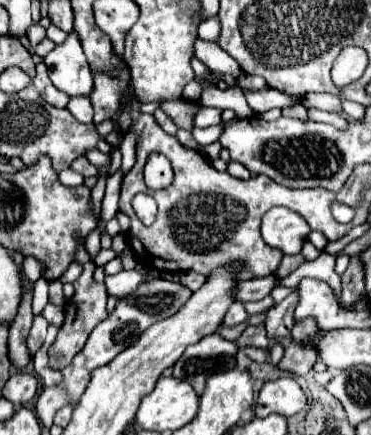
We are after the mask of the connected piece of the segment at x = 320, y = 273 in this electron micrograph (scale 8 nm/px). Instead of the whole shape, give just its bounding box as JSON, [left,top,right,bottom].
[277,253,341,302]

